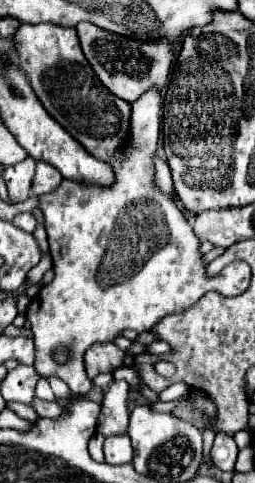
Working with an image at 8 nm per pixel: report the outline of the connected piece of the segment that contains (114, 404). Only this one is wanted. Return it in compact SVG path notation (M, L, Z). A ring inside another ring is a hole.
M115 380L105 392L105 400L101 404L101 416L97 432L103 436L121 436L127 434L129 414L127 414L127 394L129 384L125 380Z

